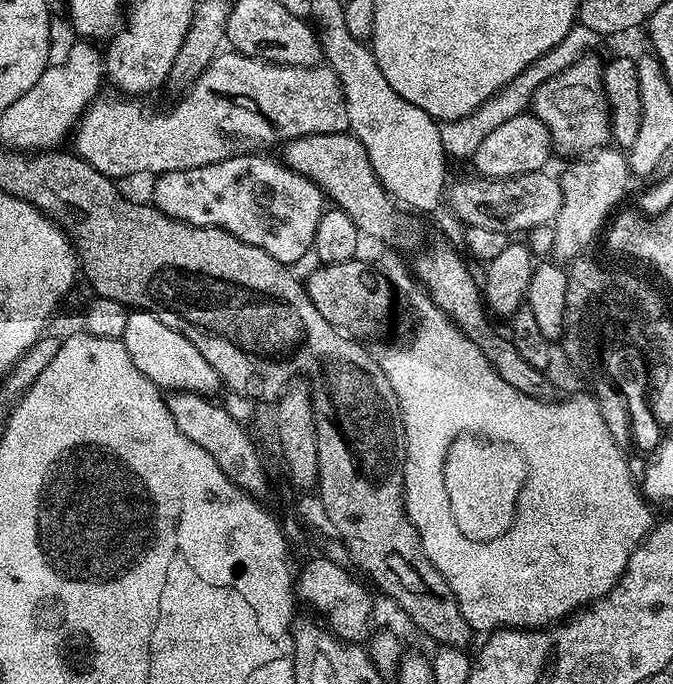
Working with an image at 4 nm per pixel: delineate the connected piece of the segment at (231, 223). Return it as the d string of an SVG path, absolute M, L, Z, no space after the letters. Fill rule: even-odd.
M232 154L228 159L219 160L210 166L161 172L155 180L150 200L162 214L187 224L226 230L234 234L234 238L242 238L242 242L250 242L250 246L266 250L270 258L278 258L278 262L289 266L296 266L304 255L312 252L320 216L326 211L326 197L318 185L293 168L286 167L279 159L271 160L268 156Z

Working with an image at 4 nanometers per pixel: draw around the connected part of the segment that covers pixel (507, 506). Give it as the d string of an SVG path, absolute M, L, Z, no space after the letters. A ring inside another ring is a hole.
M460 440L460 444L452 448L452 456L448 456L448 492L452 492L452 512L456 512L460 528L464 528L468 536L496 536L496 532L504 532L504 528L508 528L508 516L512 516L512 496L516 496L516 488L520 488L520 476L524 476L524 468L520 468L520 460L516 460L512 452L504 452L504 448L496 448L496 444Z

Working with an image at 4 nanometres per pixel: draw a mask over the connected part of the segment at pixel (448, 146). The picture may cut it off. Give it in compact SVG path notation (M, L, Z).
M579 22L573 24L571 30L566 34L566 38L562 38L562 42L558 42L558 46L546 50L546 54L542 54L542 58L538 58L529 68L522 70L522 74L518 74L518 78L514 78L505 88L499 88L486 103L478 106L478 110L457 120L445 120L440 124L445 153L449 157L471 158L478 150L478 145L482 143L482 138L488 137L497 126L502 126L502 122L515 116L525 115L526 109L531 105L536 93L536 87L550 78L562 74L562 70L574 66L574 62L578 62L584 56L595 53L599 44L602 44L602 38L597 32L590 30L590 26Z

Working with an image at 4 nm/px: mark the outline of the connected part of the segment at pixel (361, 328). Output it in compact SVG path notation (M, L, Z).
M357 258L337 264L320 264L309 274L308 280L306 276L308 297L314 306L318 306L318 314L322 314L322 318L326 318L326 322L335 328L356 338L374 335L387 322L394 297L394 289L383 271L376 269L375 272L362 260Z

